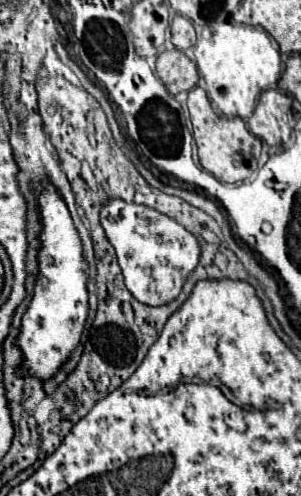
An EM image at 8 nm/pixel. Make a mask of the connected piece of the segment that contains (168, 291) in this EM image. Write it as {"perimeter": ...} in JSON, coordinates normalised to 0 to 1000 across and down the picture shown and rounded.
{"perimeter":[[[355,401],[336,413],[329,442],[389,510],[395,538],[435,595],[482,615],[548,615],[575,607],[661,526],[654,482],[568,438],[409,401]]]}

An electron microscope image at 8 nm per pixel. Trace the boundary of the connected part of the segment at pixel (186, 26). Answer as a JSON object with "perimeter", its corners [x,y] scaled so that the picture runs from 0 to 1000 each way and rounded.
{"perimeter":[[[601,30],[575,34],[568,42],[568,87],[595,99],[615,103],[648,91],[648,58],[641,46]]]}

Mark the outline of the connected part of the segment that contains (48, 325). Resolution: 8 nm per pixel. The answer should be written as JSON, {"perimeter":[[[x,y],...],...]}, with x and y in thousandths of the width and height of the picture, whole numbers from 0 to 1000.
{"perimeter":[[[169,373],[130,393],[136,413],[136,502],[130,502],[130,563],[116,571],[110,607],[76,635],[70,675],[56,696],[83,712],[83,740],[130,764],[163,764],[262,692],[289,639],[289,554],[269,482],[243,458],[223,413]]]}

